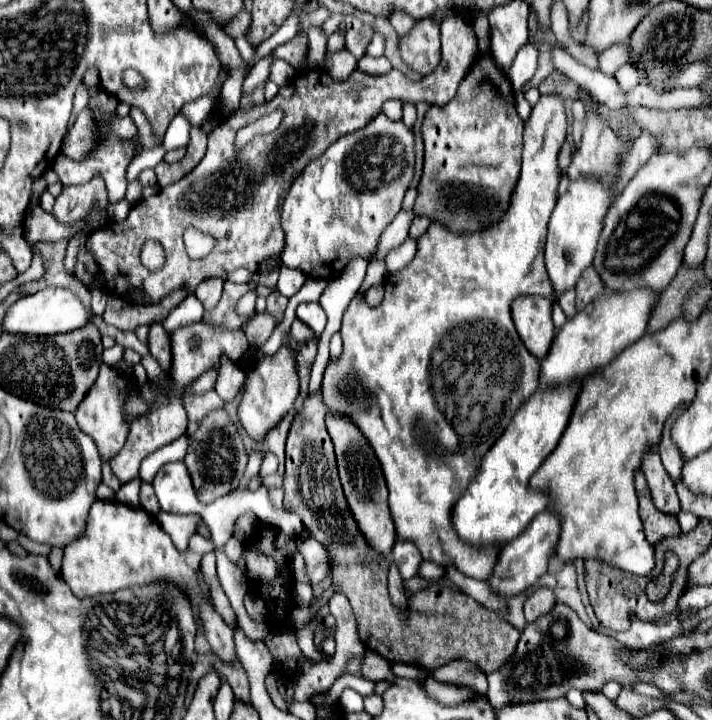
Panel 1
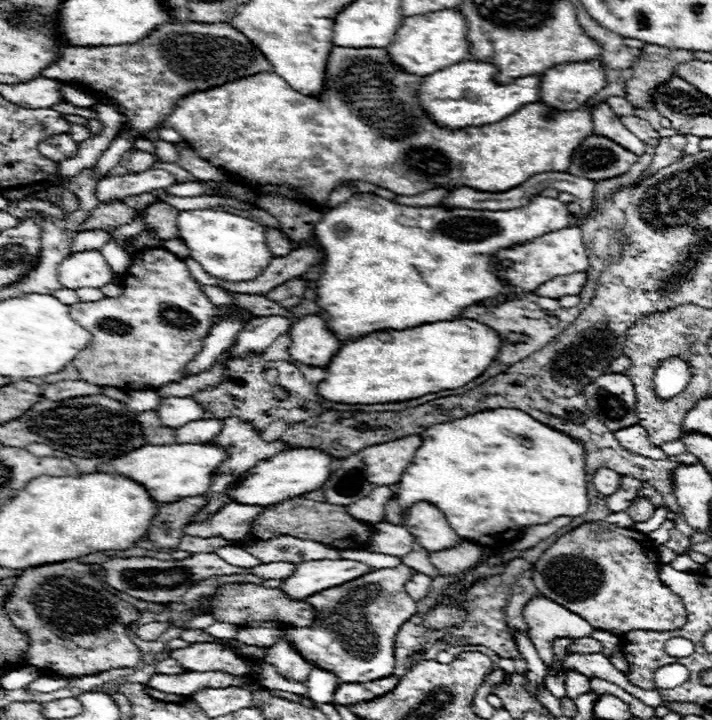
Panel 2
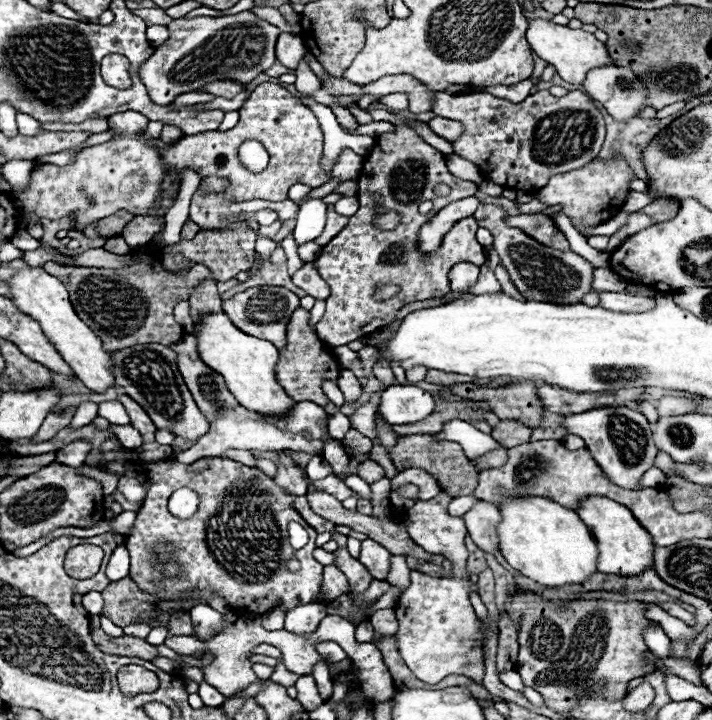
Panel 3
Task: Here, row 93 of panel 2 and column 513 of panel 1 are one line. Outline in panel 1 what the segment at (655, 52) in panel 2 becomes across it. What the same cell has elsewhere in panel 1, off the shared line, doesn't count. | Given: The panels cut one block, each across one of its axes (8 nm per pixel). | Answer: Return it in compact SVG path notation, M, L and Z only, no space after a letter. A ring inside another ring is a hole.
M316 392L314 396L306 398L302 412L292 422L292 428L290 428L290 434L286 440L286 476L284 476L284 486L282 486L284 504L288 510L296 512L302 518L304 528L312 534L312 538L318 540L320 544L324 544L324 548L328 548L328 556L332 560L332 568L330 568L332 586L338 588L340 592L344 592L346 598L350 600L350 606L352 606L352 612L354 612L356 624L358 624L358 634L360 634L364 648L390 660L390 664L396 664L402 660L404 664L416 664L416 666L424 666L428 670L436 670L436 668L448 664L450 660L468 660L468 662L476 664L480 670L484 670L486 674L502 668L516 650L518 630L510 622L506 622L502 616L498 616L496 612L488 612L484 606L476 604L476 600L472 600L464 592L460 592L460 590L454 592L452 588L448 588L444 584L432 584L430 588L422 590L422 596L410 598L408 616L402 616L394 610L390 596L388 596L388 564L392 562L392 558L390 558L390 554L376 554L370 548L368 540L364 538L364 534L358 528L356 518L352 516L352 510L348 508L348 502L344 500L344 490L342 490L342 484L340 484L340 478L336 472L336 454L332 448L332 440L324 426L326 412L328 410L322 402L322 396L320 396L320 392Z

